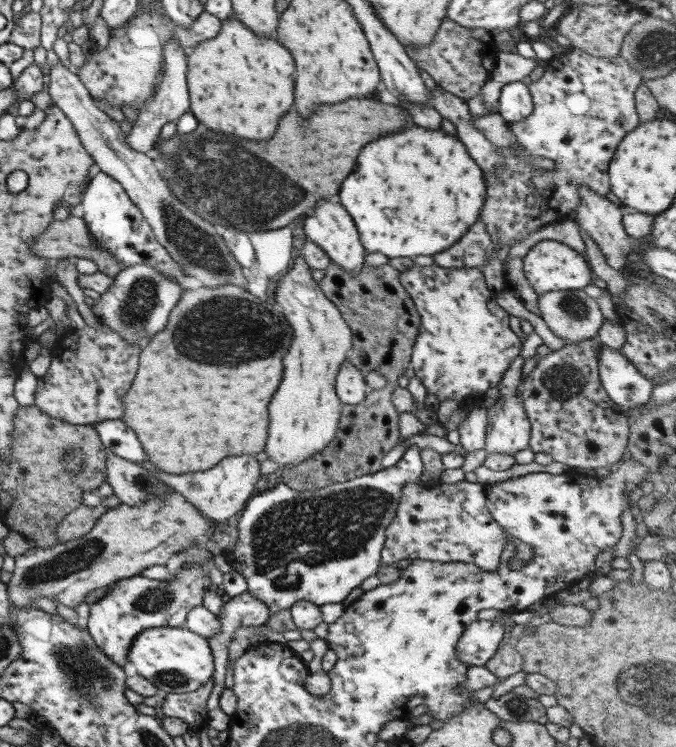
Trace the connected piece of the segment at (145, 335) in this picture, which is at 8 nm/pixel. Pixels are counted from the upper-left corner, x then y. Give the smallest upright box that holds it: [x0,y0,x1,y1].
[92,265,183,347]

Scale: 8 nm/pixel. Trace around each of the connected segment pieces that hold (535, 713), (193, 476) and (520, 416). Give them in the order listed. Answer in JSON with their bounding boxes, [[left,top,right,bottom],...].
[[485,691,549,725],[154,456,261,524],[485,355,531,460]]

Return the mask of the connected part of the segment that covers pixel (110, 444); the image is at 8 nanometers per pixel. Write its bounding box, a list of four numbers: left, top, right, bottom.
[93,420,148,465]

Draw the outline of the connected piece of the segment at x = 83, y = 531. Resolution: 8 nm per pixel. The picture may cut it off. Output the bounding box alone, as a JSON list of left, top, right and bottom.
[56,504,107,543]

